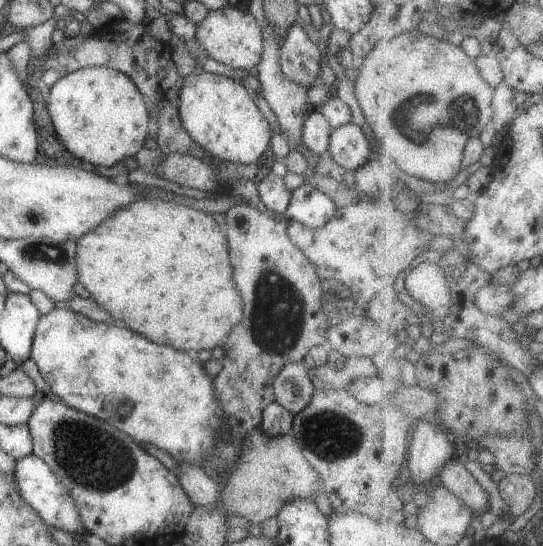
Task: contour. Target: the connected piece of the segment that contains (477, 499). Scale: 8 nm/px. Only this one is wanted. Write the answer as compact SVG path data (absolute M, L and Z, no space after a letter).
M456 458L444 469L438 480L476 512L491 510L491 497L477 477L466 468L465 460Z

